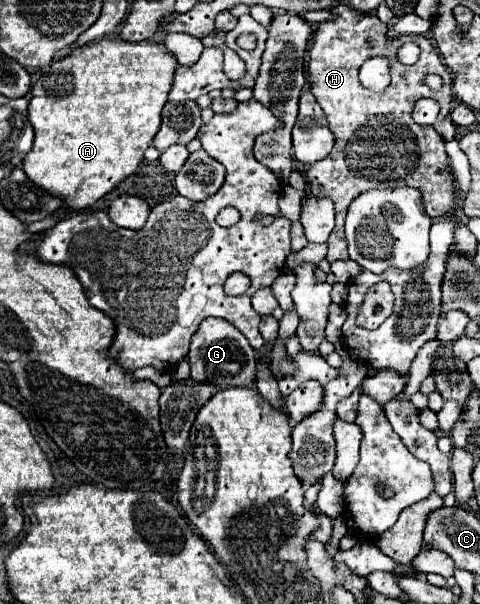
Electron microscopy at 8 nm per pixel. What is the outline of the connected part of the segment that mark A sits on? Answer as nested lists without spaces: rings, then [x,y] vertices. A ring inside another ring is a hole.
[[[100,38],[88,46],[72,48],[66,56],[44,68],[30,92],[32,100],[28,112],[36,140],[34,148],[24,158],[22,170],[26,176],[50,194],[60,196],[72,210],[94,204],[130,176],[160,128],[160,114],[178,66],[174,54],[162,48],[164,46],[150,40],[130,44],[122,38]]]

